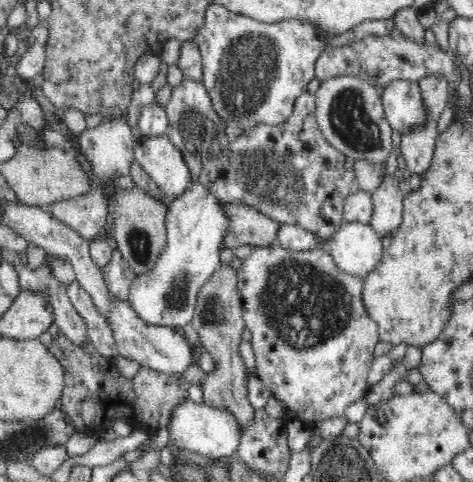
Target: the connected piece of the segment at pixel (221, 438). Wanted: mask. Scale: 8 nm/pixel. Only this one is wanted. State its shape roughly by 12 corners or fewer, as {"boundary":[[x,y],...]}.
{"boundary":[[189,398],[167,429],[175,451],[205,460],[236,456],[232,411]]}

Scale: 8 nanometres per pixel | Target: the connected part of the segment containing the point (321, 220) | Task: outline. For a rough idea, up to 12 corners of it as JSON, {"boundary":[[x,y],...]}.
{"boundary":[[184,78],[166,135],[222,203],[328,244],[355,160],[321,133],[312,94],[230,142]]}

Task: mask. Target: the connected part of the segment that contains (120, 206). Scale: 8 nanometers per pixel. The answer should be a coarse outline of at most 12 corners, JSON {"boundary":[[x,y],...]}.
{"boundary":[[122,190],[112,238],[135,275],[167,246],[167,206]]}

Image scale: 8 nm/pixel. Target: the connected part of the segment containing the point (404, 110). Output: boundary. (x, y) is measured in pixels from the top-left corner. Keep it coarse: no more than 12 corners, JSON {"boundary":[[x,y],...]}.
{"boundary":[[394,79],[381,96],[391,132],[428,124],[419,83]]}

